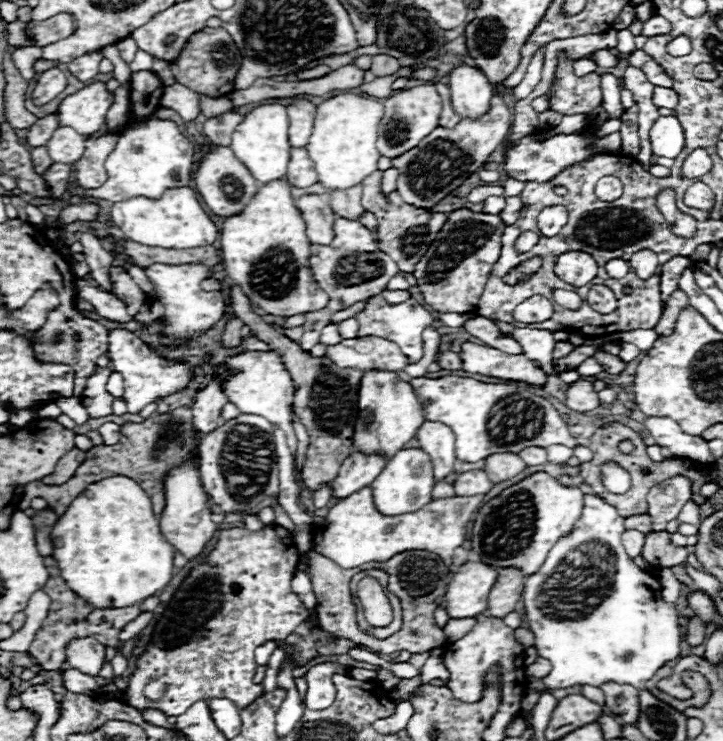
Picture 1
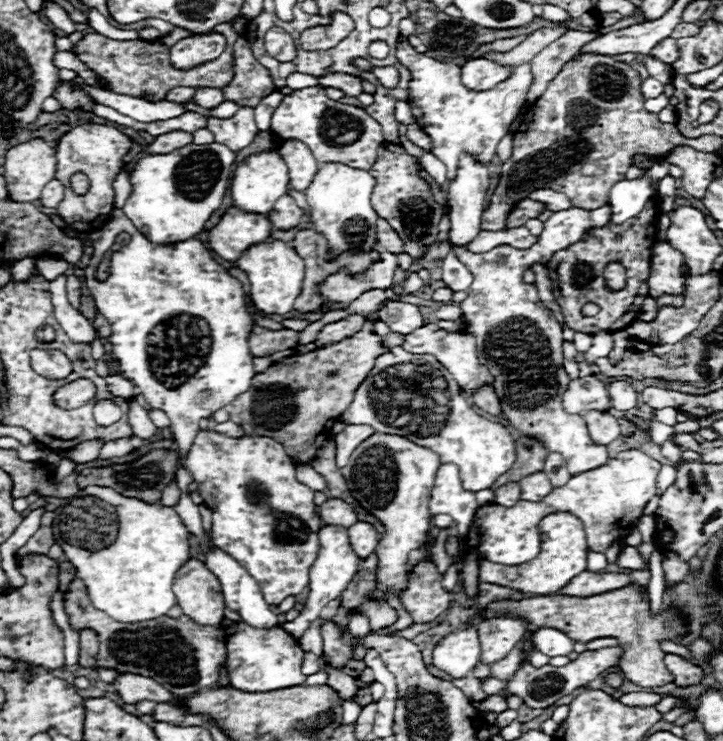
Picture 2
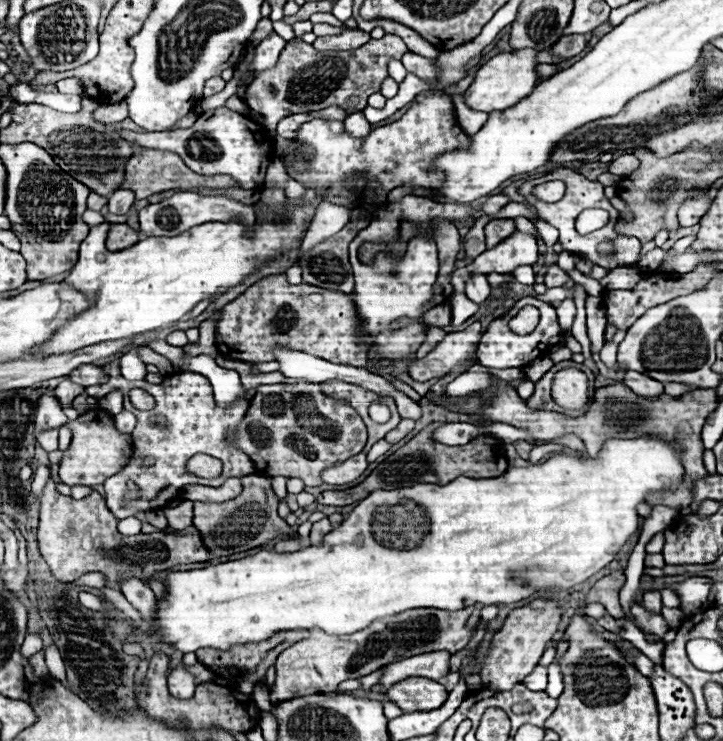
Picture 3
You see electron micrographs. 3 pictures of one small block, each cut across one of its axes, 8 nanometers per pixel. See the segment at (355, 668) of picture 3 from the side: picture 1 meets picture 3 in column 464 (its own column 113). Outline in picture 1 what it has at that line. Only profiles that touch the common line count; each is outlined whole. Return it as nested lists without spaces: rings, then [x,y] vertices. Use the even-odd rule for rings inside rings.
[[[66,584],[58,586],[58,594],[52,596],[52,606],[50,606],[50,614],[44,622],[44,626],[38,630],[32,646],[30,646],[30,654],[38,660],[38,664],[44,670],[58,670],[64,666],[66,662],[66,654],[64,648],[72,638],[94,638],[104,646],[116,646],[118,644],[118,634],[122,630],[122,626],[130,620],[134,620],[140,614],[138,606],[130,606],[130,608],[94,608],[90,604],[86,604],[80,596],[76,596]]]

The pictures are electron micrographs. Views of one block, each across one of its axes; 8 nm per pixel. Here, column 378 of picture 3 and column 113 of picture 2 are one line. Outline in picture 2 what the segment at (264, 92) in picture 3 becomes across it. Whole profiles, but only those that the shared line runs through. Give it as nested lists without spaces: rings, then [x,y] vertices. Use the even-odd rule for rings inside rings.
[[[220,24],[218,28],[214,28],[214,32],[220,32],[226,38],[226,48],[222,52],[222,56],[198,64],[194,68],[188,70],[178,70],[172,66],[170,62],[170,48],[180,40],[190,36],[190,32],[182,32],[182,28],[174,28],[174,32],[170,32],[170,36],[162,36],[154,42],[144,42],[144,40],[112,40],[106,38],[102,34],[88,34],[84,36],[78,46],[76,46],[76,56],[88,64],[98,76],[102,76],[104,80],[108,80],[110,90],[118,92],[118,94],[130,94],[130,96],[140,96],[142,92],[150,92],[154,94],[154,100],[164,100],[168,90],[176,88],[176,86],[212,86],[212,88],[224,88],[230,80],[232,80],[232,48],[234,42],[240,38],[240,34],[230,26],[230,24]]]

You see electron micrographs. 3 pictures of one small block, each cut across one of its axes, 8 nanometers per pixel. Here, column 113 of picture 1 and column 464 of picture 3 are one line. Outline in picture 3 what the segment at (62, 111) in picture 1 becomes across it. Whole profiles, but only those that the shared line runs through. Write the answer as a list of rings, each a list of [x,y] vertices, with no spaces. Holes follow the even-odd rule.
[[[516,50],[510,54],[496,54],[490,62],[486,62],[474,76],[470,88],[464,92],[464,102],[468,104],[468,108],[478,110],[478,112],[494,112],[494,110],[506,110],[510,106],[514,106],[516,102],[520,102],[522,98],[526,98],[536,80],[538,74],[534,72],[534,58],[536,58],[538,50]]]

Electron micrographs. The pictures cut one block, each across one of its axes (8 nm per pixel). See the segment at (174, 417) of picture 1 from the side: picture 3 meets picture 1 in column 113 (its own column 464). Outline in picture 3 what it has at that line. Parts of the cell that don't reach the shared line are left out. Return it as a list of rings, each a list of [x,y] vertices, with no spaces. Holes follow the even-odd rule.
[[[430,424],[426,426],[420,434],[416,434],[406,446],[396,450],[388,460],[384,460],[362,484],[348,488],[348,490],[326,490],[320,492],[316,498],[316,504],[324,506],[346,506],[358,500],[364,500],[370,492],[384,488],[384,490],[394,490],[400,488],[400,474],[402,474],[402,486],[412,486],[416,480],[418,482],[430,482],[430,484],[448,484],[456,480],[458,476],[466,478],[496,478],[506,472],[506,454],[502,442],[496,438],[496,450],[494,450],[494,436],[480,436],[470,440],[464,446],[444,446],[438,442],[432,442],[432,432],[440,424]]]

